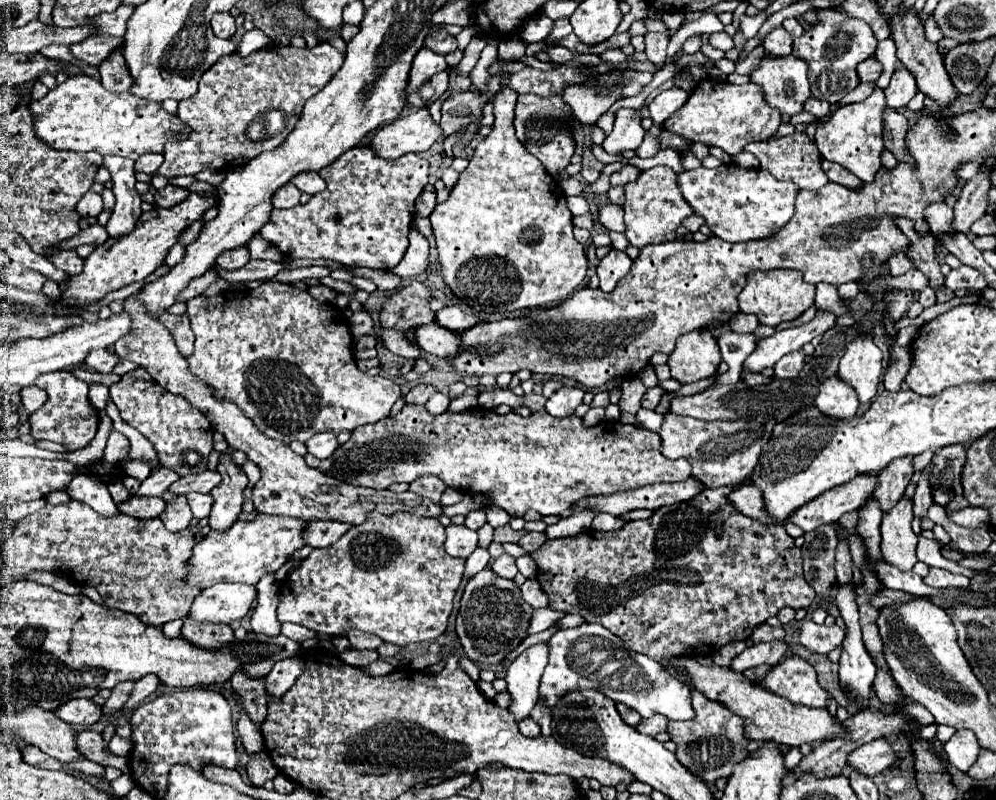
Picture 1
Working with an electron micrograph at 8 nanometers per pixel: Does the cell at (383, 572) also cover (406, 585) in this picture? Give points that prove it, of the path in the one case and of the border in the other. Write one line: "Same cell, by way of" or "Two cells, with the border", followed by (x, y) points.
Same cell, by way of (396, 574)

